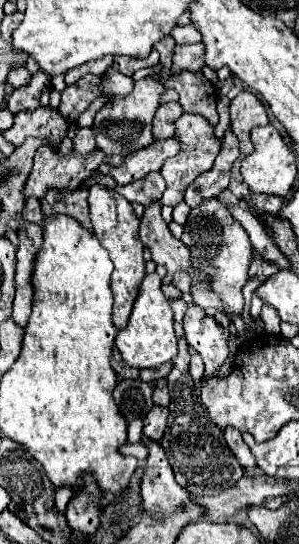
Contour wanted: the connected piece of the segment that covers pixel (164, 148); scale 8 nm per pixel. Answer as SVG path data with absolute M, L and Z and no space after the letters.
M176 138L156 140L148 148L142 148L134 154L128 154L124 158L124 162L120 164L120 168L112 168L112 170L106 168L104 174L112 176L116 180L116 184L126 186L134 180L144 178L150 172L158 172L168 158L178 154L178 150L180 150L180 146L178 146Z

